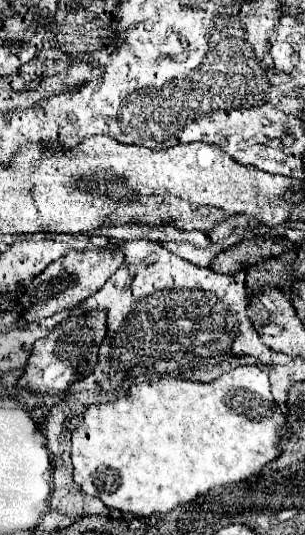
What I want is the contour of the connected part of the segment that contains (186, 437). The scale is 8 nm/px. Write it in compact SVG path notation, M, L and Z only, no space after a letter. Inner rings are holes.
M258 365L236 367L210 383L180 377L134 383L126 397L86 407L82 421L72 431L74 481L86 495L100 497L110 509L144 517L168 513L210 491L206 485L234 485L254 479L264 465L278 457L278 433L284 429L284 421L284 413L270 395L268 375Z

